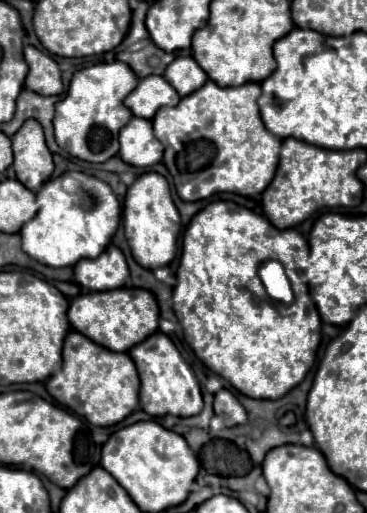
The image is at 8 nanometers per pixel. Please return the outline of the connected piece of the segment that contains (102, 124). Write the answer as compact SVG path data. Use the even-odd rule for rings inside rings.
M122 61L96 63L74 73L66 97L56 105L56 143L72 157L88 163L104 163L114 157L118 153L118 133L132 117L130 109L124 105L124 99L134 85L138 85L138 77L134 77L134 71Z

